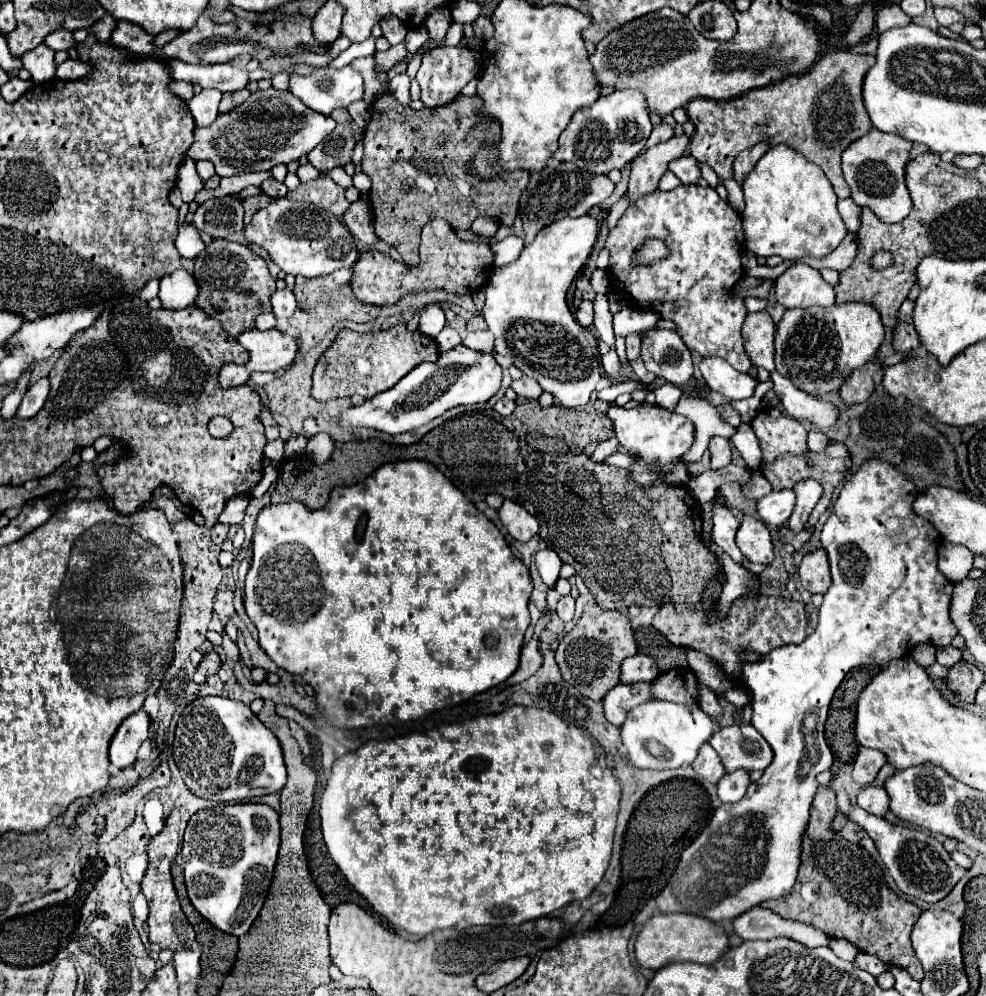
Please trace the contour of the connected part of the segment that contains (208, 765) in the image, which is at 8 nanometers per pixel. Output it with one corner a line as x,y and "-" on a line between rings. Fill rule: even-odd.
206,696
184,708
176,728
172,758
188,790
198,798
214,802
248,802
250,798
274,794
286,784
286,766
278,738
262,726
248,706
230,698
-
218,758
224,758
224,762
214,762

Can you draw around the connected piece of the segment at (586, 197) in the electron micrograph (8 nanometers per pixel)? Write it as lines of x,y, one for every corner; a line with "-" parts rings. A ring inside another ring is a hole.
550,162
544,170
530,176
530,184
524,188
520,196
518,216
524,222
526,232
526,244
534,240
534,236
544,228
550,226
556,220
562,218
578,218
584,216
592,206
602,204
614,190
614,184
608,180
608,176
602,174
590,174
584,170
578,170
574,164
566,162

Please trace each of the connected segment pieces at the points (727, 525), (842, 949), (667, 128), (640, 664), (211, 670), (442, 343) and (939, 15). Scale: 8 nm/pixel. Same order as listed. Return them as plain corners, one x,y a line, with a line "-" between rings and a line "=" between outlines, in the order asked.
712,504
712,520
714,520
712,540
714,540
734,562
742,562
744,556
742,556
742,552
738,550
738,546
736,546
736,542
734,542
736,530
738,530
738,526
740,526
738,518
736,518
726,506
=
830,940
830,948
832,948
832,952
834,952
838,958
848,960
848,962
854,962
854,958
856,958
856,954
858,954
858,948
852,946
852,944
846,942
846,940
=
658,124
658,126
654,126
654,130
652,130
652,134
650,134
650,138
648,138
648,142
646,142
646,148
650,148
650,146
656,146
656,144
660,144
660,142
666,142
668,138
672,138
674,136
674,126
670,126
670,124
=
636,654
632,658
626,658
622,662
622,684
632,684
632,682
642,682
642,680
654,680
658,676
656,662
650,656
=
208,652
202,658
202,662
198,666
198,672
202,672
202,674
216,674
220,670
220,664
222,664
220,662
220,656
216,652
=
444,328
444,330
436,336
436,344
438,344
440,352
446,352
446,350
450,350
450,348
454,348
454,346
460,344
460,336
458,336
458,332
452,330
452,328
=
936,8
936,20
940,26
950,26
956,22
964,22
964,16
952,8

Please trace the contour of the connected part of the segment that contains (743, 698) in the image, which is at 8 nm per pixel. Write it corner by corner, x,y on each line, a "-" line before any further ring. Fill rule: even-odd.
732,688
732,690
726,692
722,698
728,700
730,704
734,704
736,708
742,708
742,706
746,706
746,704
750,702
750,692
746,692
746,690
742,690
742,688

